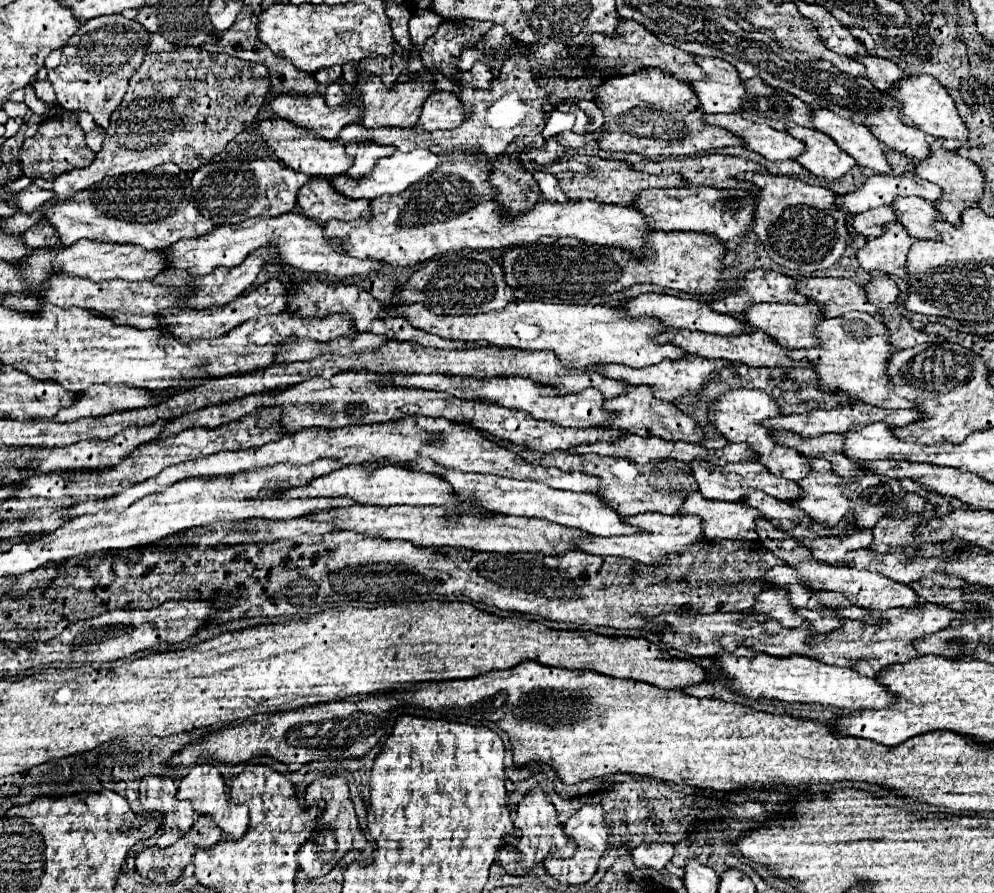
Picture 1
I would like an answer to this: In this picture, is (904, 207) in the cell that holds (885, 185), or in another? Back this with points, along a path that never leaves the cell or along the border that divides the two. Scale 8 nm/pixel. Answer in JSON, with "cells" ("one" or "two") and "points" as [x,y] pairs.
{"cells":"two","points":[[890,205],[894,200],[896,200],[896,198],[899,197],[918,197],[923,198],[924,200],[928,200],[928,202],[934,203]]}

